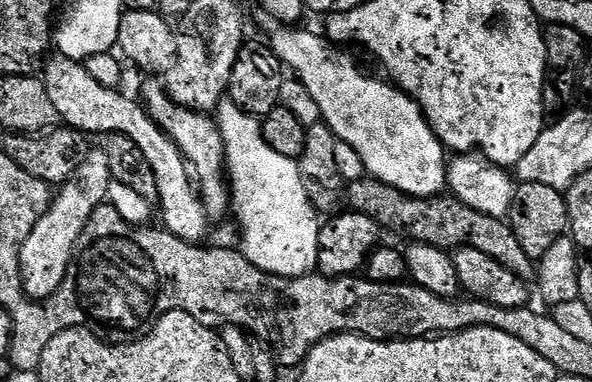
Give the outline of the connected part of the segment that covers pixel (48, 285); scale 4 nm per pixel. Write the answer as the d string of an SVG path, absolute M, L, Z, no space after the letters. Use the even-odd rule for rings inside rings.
M91 149L85 154L83 165L75 169L75 173L66 183L60 184L47 213L43 213L35 229L31 229L21 250L21 280L30 299L44 301L61 288L67 277L67 269L73 264L77 242L85 231L91 213L102 207L109 198L112 179L113 174L107 165L104 150Z

